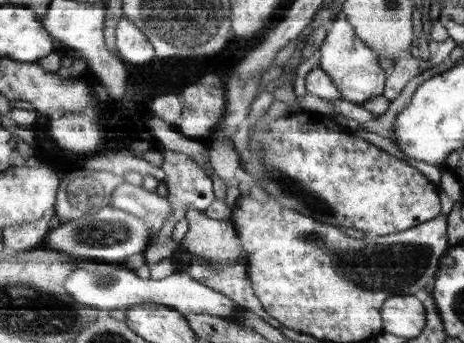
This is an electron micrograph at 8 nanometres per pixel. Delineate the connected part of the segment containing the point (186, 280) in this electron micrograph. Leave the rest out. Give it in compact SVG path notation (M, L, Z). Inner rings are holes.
M90 261L79 262L79 266L69 275L65 281L66 291L78 303L95 307L99 310L125 309L144 303L158 303L174 308L176 311L185 313L205 313L218 317L230 317L235 315L240 307L232 299L222 292L214 291L205 284L198 283L185 271L175 271L172 275L158 281L142 279L124 264L96 263Z

